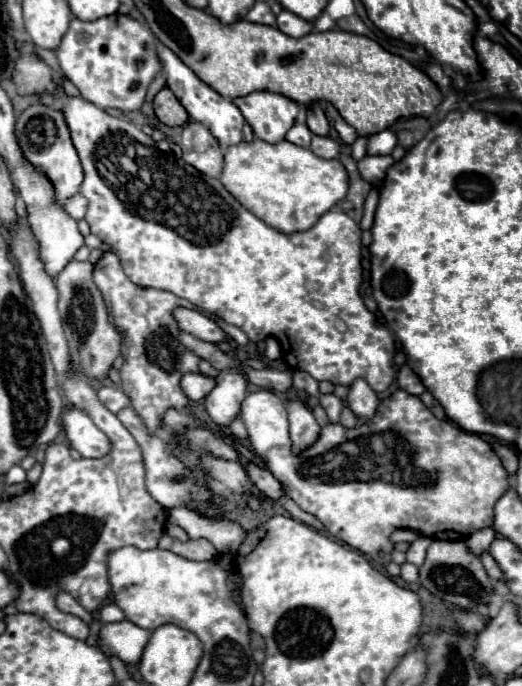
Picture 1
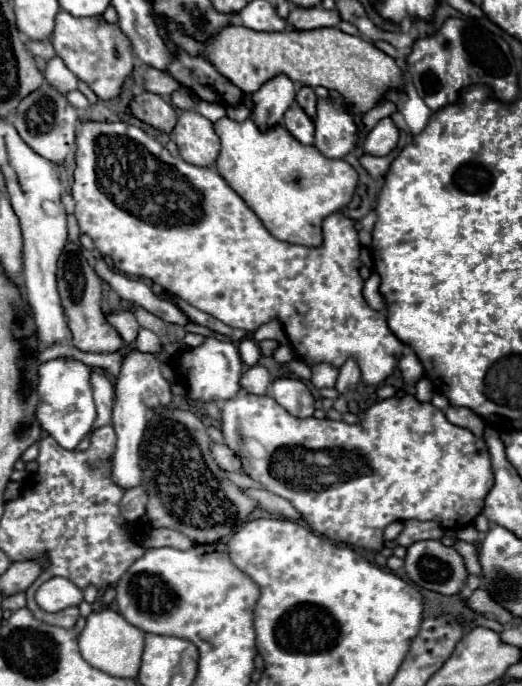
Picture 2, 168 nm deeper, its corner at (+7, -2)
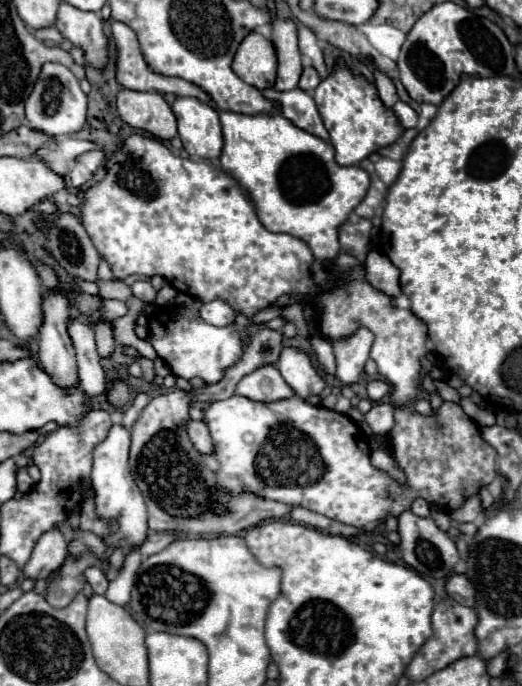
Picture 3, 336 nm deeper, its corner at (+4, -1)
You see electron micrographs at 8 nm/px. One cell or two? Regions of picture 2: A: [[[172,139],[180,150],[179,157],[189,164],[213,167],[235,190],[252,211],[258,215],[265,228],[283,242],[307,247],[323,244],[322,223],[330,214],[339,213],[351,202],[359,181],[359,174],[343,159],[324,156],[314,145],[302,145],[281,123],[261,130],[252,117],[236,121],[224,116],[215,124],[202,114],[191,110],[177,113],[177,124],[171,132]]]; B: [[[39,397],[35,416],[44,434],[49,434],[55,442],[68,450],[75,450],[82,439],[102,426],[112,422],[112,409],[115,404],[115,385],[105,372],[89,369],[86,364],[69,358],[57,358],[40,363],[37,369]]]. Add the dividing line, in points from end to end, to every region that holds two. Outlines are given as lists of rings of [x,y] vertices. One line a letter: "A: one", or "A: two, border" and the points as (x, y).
A: two, border (214, 124), (213, 128), (220, 142), (220, 148), (214, 163), (216, 167)
B: two, border (90, 370), (88, 372), (88, 380), (96, 411), (92, 430)

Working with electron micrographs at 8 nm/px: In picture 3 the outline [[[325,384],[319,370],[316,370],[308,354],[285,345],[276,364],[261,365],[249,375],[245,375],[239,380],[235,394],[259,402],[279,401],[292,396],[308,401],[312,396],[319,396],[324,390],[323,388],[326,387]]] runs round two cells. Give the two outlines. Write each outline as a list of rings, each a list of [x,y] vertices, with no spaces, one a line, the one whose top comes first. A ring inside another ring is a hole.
[[[285,345],[276,366],[285,383],[293,389],[295,396],[304,401],[308,401],[312,396],[319,396],[326,387],[308,354],[297,348]]]
[[[276,364],[261,365],[245,375],[239,380],[235,394],[259,402],[273,402],[295,396],[293,389],[281,377]]]

